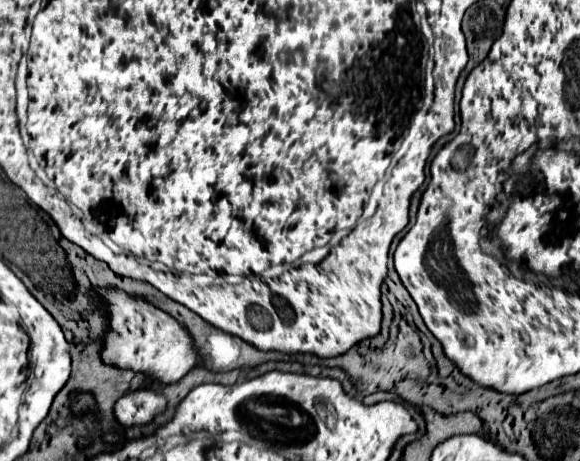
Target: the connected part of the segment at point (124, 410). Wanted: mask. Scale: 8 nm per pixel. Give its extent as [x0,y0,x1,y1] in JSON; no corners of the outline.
[113,387,167,427]

